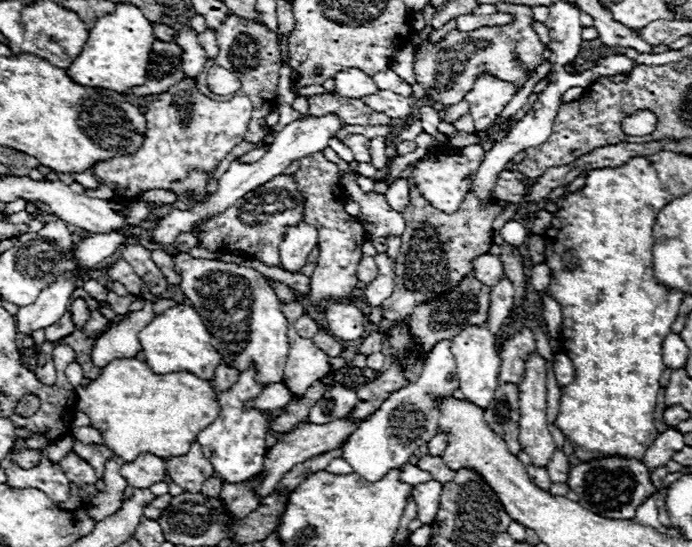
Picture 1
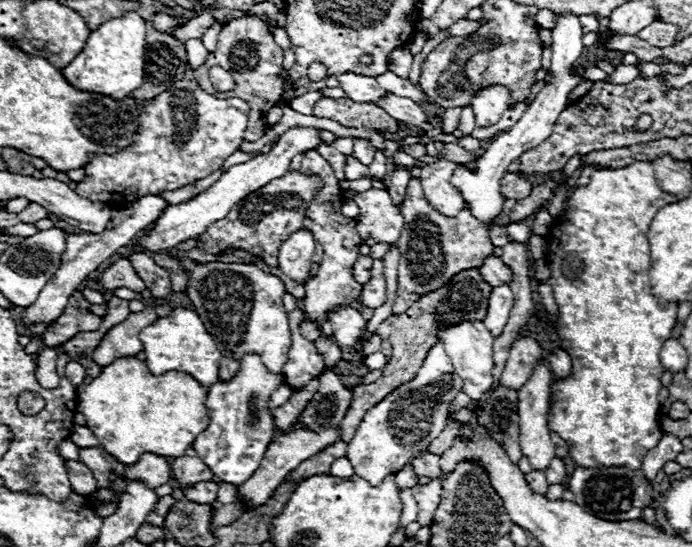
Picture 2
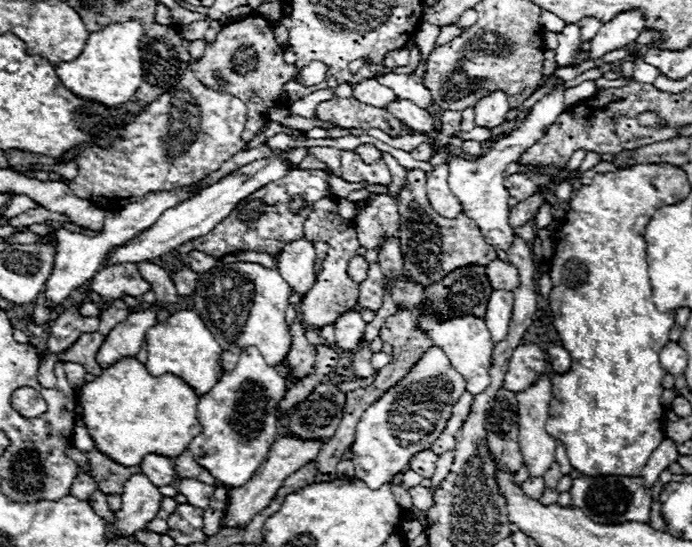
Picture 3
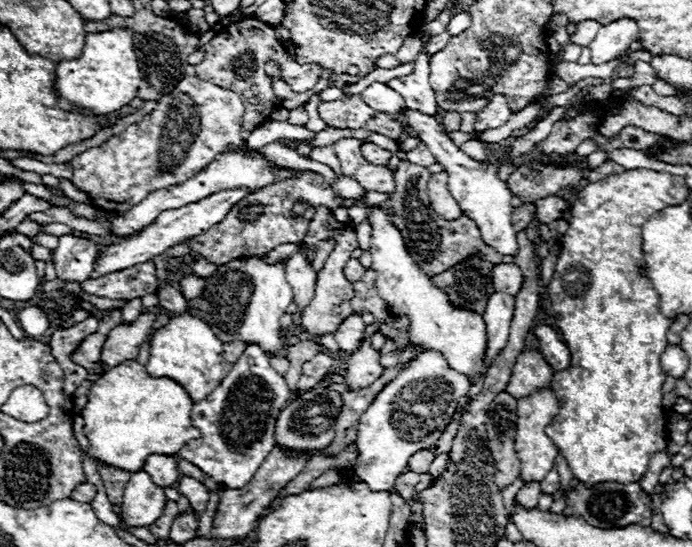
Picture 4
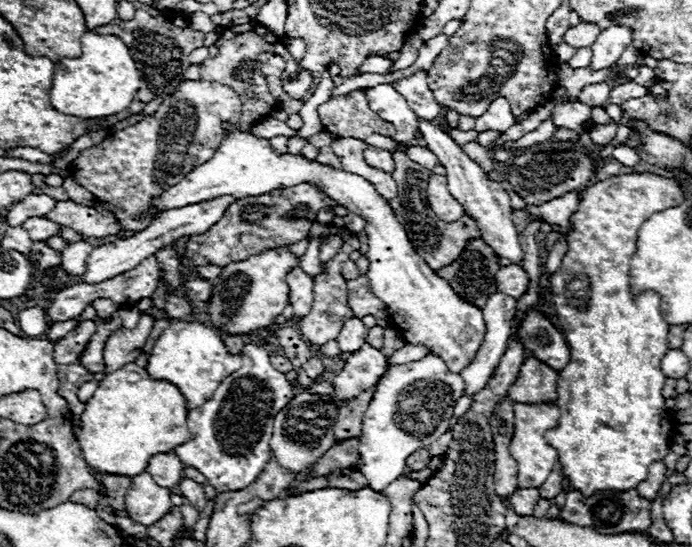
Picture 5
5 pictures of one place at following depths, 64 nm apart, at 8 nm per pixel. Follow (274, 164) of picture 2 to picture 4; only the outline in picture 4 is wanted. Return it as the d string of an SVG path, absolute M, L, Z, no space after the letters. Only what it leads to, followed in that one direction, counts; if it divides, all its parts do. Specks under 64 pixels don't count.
M234 188L234 190L228 190L228 192L216 192L216 196L208 196L204 200L198 200L196 204L186 204L184 208L174 208L170 212L162 212L152 224L148 224L148 228L144 228L142 232L136 232L132 238L124 238L116 244L102 246L98 256L96 256L96 264L94 264L94 270L92 270L90 278L98 278L98 276L104 276L104 274L110 274L110 272L132 268L132 266L142 264L146 260L154 260L156 256L160 256L168 248L180 244L182 240L190 240L194 236L200 236L200 234L208 232L244 196L248 196L248 192Z

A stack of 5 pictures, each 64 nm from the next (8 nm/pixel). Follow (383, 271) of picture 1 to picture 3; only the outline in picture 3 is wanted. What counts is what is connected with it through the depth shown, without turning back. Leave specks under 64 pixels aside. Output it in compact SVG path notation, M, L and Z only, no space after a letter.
M370 264L368 268L368 278L360 284L360 296L358 296L358 306L368 308L376 312L382 306L382 272L378 264Z

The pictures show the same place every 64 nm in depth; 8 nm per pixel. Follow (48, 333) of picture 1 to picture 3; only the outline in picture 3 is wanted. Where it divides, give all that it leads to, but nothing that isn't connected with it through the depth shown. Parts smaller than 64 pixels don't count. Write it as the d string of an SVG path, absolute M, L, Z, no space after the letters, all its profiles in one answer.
M74 306L68 308L50 326L48 352L58 354L58 352L68 350L84 332L96 332L98 322L100 322L98 318L80 318L78 308L74 308Z

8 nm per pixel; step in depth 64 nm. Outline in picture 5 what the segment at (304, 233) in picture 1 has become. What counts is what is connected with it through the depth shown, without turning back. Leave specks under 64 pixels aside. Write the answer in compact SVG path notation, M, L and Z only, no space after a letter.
M296 266L288 274L288 286L290 286L288 302L290 302L292 310L294 310L294 318L302 320L310 312L310 308L312 308L314 278L310 278L308 274L304 274L304 270L300 266Z

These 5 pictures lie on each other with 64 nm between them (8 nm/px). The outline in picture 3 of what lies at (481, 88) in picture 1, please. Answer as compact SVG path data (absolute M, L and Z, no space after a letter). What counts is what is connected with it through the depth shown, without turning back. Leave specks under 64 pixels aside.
M494 92L492 96L486 96L484 100L480 100L480 104L474 108L476 126L480 128L500 126L506 120L508 110L510 110L508 96L504 92Z

